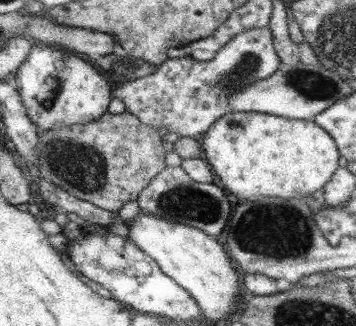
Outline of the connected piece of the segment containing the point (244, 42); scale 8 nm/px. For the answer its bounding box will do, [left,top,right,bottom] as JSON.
[114,27,282,138]

